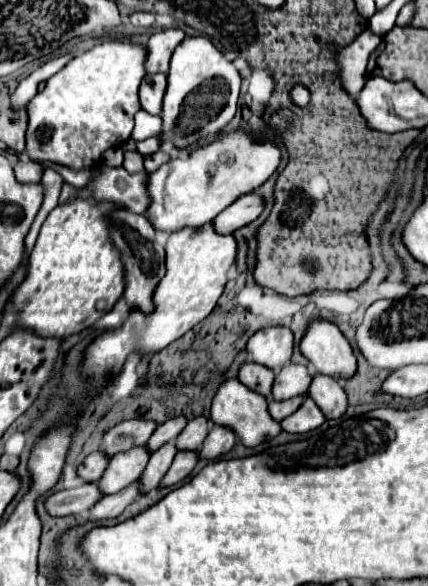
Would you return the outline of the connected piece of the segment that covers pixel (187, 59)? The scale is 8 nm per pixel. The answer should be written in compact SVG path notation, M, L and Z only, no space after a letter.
M205 36L185 38L173 52L169 68L169 86L163 98L163 144L175 146L175 152L189 148L201 136L219 134L235 116L241 90L239 70Z

